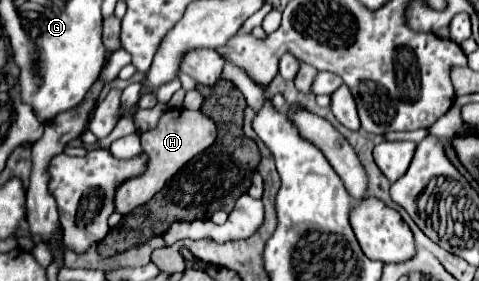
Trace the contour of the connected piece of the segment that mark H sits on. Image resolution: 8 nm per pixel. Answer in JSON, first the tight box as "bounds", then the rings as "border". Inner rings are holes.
{"bounds":[116,108,218,216],"border":[[[186,108],[166,110],[164,116],[160,118],[158,126],[140,136],[142,150],[150,156],[150,162],[148,162],[148,168],[142,176],[130,178],[118,188],[116,212],[126,216],[134,208],[150,202],[184,164],[188,164],[194,156],[198,156],[200,152],[210,148],[216,142],[216,136],[218,136],[218,132],[216,132],[214,120],[210,116],[204,116],[202,110],[186,110]]]}

